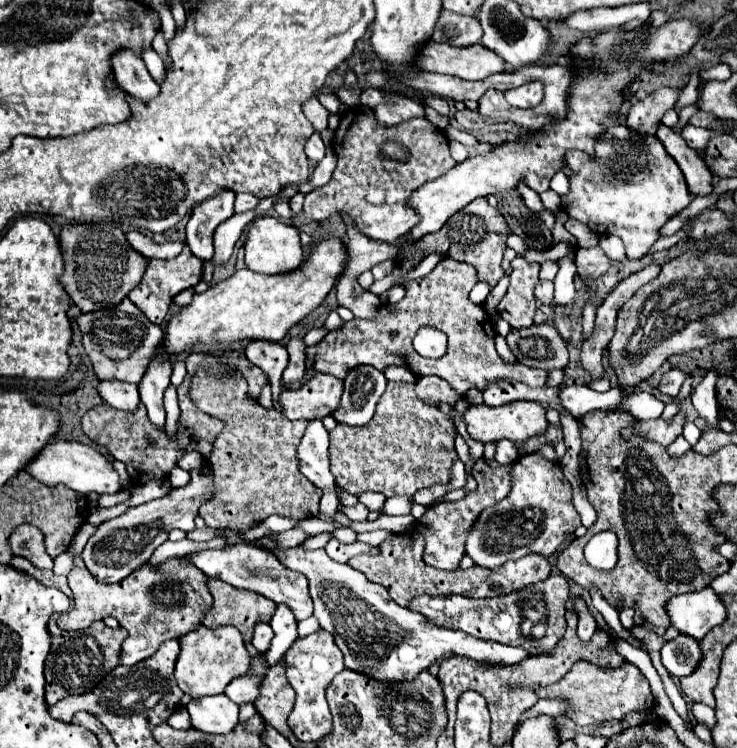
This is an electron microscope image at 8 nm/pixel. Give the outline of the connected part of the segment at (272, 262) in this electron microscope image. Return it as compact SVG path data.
M258 216L250 222L246 240L244 240L244 250L246 250L246 266L252 272L262 272L262 274L292 272L304 260L298 230L272 216Z

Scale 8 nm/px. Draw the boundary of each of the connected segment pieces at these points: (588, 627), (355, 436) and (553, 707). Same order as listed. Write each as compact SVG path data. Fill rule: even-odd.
M574 598L574 610L578 614L578 636L582 642L586 642L596 632L596 620L582 598Z
M388 382L384 396L380 396L376 404L376 412L370 424L366 424L364 428L348 428L346 424L338 424L330 432L330 470L336 478L336 484L356 496L364 490L382 492L386 498L396 494L414 496L422 488L450 482L452 464L454 460L458 460L458 454L454 450L454 438L456 428L450 416L440 412L436 406L418 400L414 384Z
M540 700L538 704L534 704L530 710L526 710L526 712L520 716L516 728L518 728L524 720L528 720L528 718L536 718L536 716L540 716L540 714L562 716L564 712L566 712L566 704L564 704L564 702L560 702L560 700Z

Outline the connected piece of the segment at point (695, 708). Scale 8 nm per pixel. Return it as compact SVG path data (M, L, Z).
M696 702L696 704L692 704L692 714L698 718L698 722L704 722L708 728L712 728L712 724L714 724L714 708Z

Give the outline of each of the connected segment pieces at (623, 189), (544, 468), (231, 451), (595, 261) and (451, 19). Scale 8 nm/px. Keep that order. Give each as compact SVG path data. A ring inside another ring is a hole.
M644 136L638 142L606 140L606 168L600 160L592 162L582 152L568 152L566 162L570 168L570 194L562 196L562 208L592 232L618 236L630 260L642 258L658 240L658 230L670 216L692 202L680 166L656 136Z
M538 454L522 456L512 468L512 492L496 506L486 508L476 520L468 540L466 554L482 568L498 568L508 560L530 552L550 556L580 526L580 516L572 504L572 488L558 462Z
M198 368L196 374L192 376L192 384L188 392L192 396L192 402L202 412L220 416L222 420L226 420L224 432L216 438L214 454L206 458L210 468L214 466L214 484L216 484L214 498L200 508L200 516L204 518L206 526L250 530L250 528L256 528L270 514L280 514L280 516L298 518L298 520L312 518L318 514L320 490L310 480L304 480L304 476L300 476L300 470L298 470L296 448L304 436L304 428L306 428L304 420L288 420L274 408L272 410L262 408L256 400L248 396L246 380L240 376L240 372L230 368L226 370Z
M600 246L578 248L576 266L578 266L578 276L582 276L586 280L594 280L594 278L600 278L602 274L606 274L606 270L610 268L610 260L602 252Z
M442 10L440 20L434 26L432 40L446 42L452 46L472 46L480 42L480 24L472 16L462 16L456 12Z

